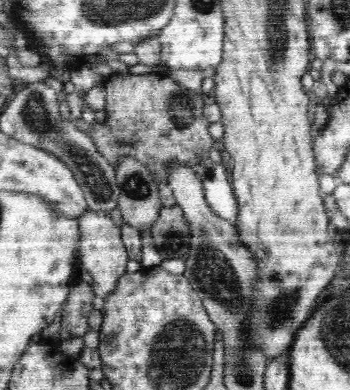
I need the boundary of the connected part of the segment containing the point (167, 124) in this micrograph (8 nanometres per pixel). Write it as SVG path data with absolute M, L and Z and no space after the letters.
M120 73L120 76L105 77L102 90L106 91L105 107L97 121L89 124L82 118L74 118L80 131L88 134L98 151L116 169L122 157L134 158L150 171L154 182L166 183L166 171L172 165L193 167L205 156L209 158L212 144L216 141L209 133L210 121L202 112L208 97L194 93L166 76L146 73L134 76Z

